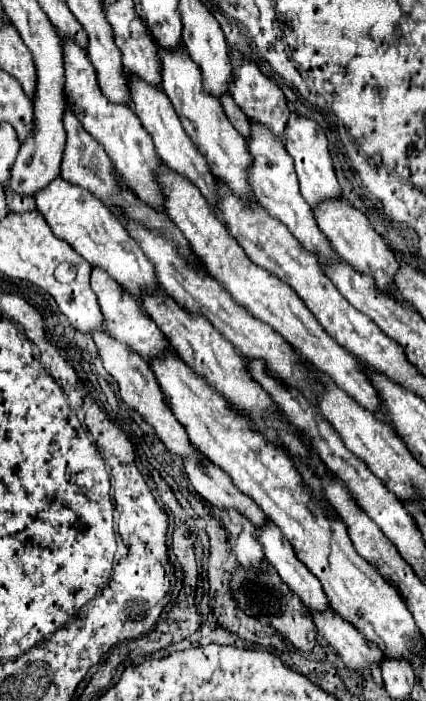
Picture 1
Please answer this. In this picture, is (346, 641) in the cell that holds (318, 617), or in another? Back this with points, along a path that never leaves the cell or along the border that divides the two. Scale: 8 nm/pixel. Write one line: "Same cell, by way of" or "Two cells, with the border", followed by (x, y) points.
Same cell, by way of (330, 630)

